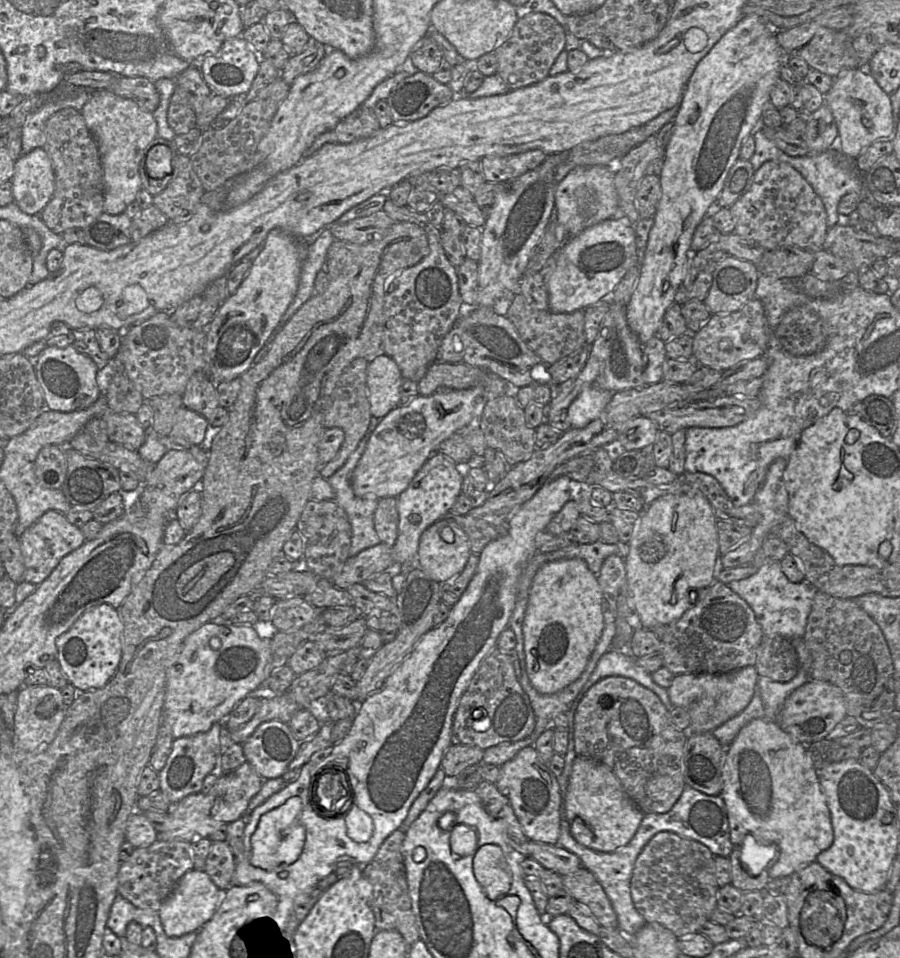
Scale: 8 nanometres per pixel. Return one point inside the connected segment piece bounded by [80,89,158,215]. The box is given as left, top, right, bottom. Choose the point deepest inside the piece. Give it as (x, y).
(122, 129)

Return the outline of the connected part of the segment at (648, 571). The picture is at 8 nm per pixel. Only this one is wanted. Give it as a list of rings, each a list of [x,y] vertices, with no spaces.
[[[701,492],[666,494],[644,508],[635,534],[628,545],[622,545],[627,582],[634,602],[636,625],[648,629],[676,621],[692,607],[689,601],[690,591],[705,590],[713,584],[714,567],[719,556],[716,522],[713,508]]]

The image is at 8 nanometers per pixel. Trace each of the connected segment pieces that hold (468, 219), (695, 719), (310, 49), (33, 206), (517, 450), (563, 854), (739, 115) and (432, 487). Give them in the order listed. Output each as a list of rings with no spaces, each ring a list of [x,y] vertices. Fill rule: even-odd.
[[[459,186],[450,193],[439,195],[438,202],[445,209],[456,213],[467,226],[483,228],[486,219],[481,208],[474,202],[473,196],[463,187]]]
[[[746,666],[733,672],[719,674],[684,673],[674,676],[667,692],[672,705],[683,708],[689,714],[689,733],[712,732],[748,706],[758,691],[758,677],[755,666]]]
[[[310,37],[307,47],[301,54],[290,56],[280,72],[280,78],[291,86],[299,76],[315,69],[328,51],[328,47]]]
[[[35,148],[15,162],[11,179],[13,201],[29,214],[39,214],[55,191],[55,175],[46,151]]]
[[[513,394],[501,395],[486,402],[480,416],[480,429],[487,447],[500,451],[510,466],[527,460],[536,449],[535,428],[528,424],[524,408]]]
[[[528,841],[528,857],[561,877],[582,867],[580,859],[575,854],[558,845]]]
[[[750,14],[742,16],[739,22],[729,29],[720,40],[713,46],[709,53],[697,64],[694,72],[688,80],[681,97],[681,103],[676,117],[673,119],[674,128],[669,143],[666,146],[664,154],[664,164],[661,174],[659,175],[661,185],[661,198],[659,200],[656,213],[654,215],[654,223],[649,232],[648,242],[644,253],[644,259],[640,266],[639,278],[635,285],[631,298],[626,305],[626,320],[630,329],[636,334],[639,341],[644,345],[653,336],[657,335],[658,329],[662,324],[664,314],[667,308],[675,302],[675,295],[679,287],[683,284],[686,273],[686,266],[692,251],[690,248],[693,234],[696,227],[708,215],[708,209],[711,204],[715,203],[719,196],[727,174],[734,165],[740,155],[740,149],[744,139],[752,135],[756,129],[761,127],[762,108],[770,101],[770,92],[780,77],[780,71],[785,64],[788,64],[787,53],[779,45],[777,41],[776,31],[773,30],[768,23],[759,15]]]
[[[436,451],[429,456],[418,470],[408,487],[397,497],[399,514],[398,536],[392,547],[393,565],[388,572],[392,577],[400,573],[401,564],[416,564],[416,556],[422,533],[433,523],[448,515],[461,494],[463,469],[442,452]]]

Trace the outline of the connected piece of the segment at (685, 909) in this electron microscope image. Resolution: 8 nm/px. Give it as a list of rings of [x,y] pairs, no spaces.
[[[659,832],[646,844],[634,866],[630,890],[633,904],[646,923],[659,923],[680,939],[698,933],[717,907],[719,887],[713,853],[703,844],[672,832]]]

